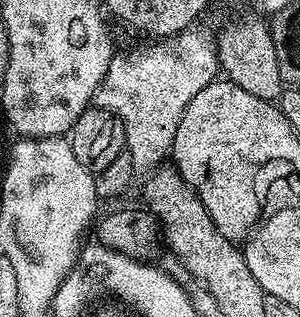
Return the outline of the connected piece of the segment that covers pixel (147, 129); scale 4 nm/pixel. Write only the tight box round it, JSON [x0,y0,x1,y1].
[96,28,219,175]

